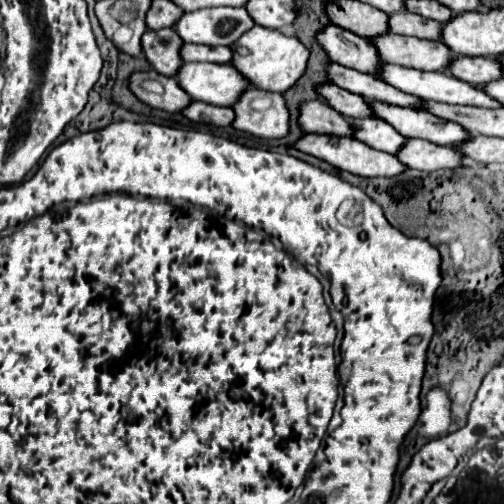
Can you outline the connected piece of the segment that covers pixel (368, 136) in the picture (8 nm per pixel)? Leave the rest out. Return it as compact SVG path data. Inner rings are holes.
M368 118L368 120L350 120L350 122L356 128L356 138L374 150L396 154L408 140L384 120Z

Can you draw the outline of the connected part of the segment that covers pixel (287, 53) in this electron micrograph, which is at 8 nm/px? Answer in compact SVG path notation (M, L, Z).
M256 26L248 30L236 44L234 44L234 60L238 72L242 72L252 86L270 90L270 92L286 92L292 88L308 66L308 48L294 36L284 36L278 30L270 30L264 26Z

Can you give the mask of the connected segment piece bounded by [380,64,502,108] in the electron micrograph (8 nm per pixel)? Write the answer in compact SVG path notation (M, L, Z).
M386 64L386 68L382 68L380 78L384 78L384 82L392 84L394 88L398 88L406 94L422 96L422 100L434 100L434 102L444 102L444 104L468 104L468 106L482 106L482 108L502 108L502 104L498 100L494 100L492 96L482 92L478 86L458 80L456 76L452 76L448 72L422 72L422 70L414 70L414 68L400 68L394 64Z

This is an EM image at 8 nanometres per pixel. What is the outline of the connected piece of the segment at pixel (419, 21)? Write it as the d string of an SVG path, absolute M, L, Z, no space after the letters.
M406 10L406 12L398 12L396 16L390 16L390 32L402 36L426 38L426 40L440 40L442 24Z

